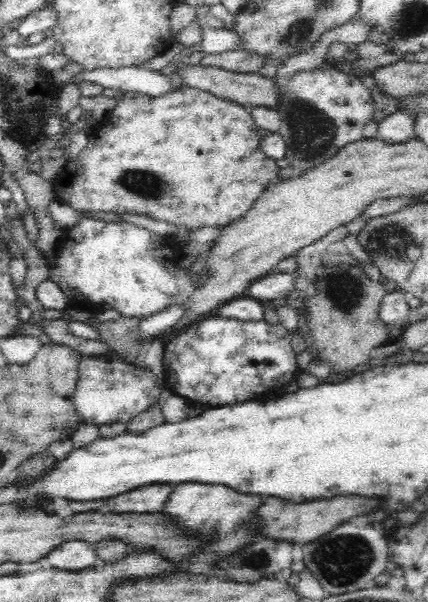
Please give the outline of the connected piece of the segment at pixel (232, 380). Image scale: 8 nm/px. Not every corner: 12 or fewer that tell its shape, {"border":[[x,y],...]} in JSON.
{"border":[[213,314],[165,342],[167,389],[237,405],[296,381],[280,322]]}

